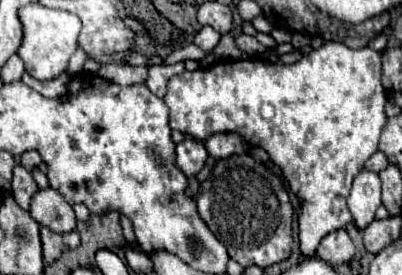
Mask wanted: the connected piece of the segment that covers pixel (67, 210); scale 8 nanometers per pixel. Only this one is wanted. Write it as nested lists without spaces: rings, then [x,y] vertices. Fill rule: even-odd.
[[[39,190],[31,202],[31,216],[51,228],[57,234],[67,234],[75,230],[75,212],[73,208],[65,202],[65,198],[53,190]]]

